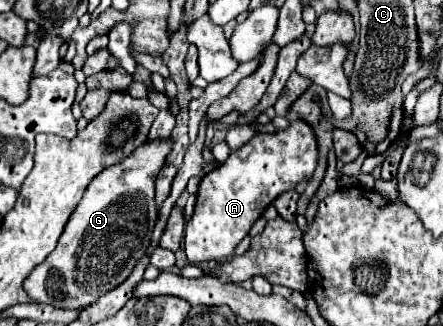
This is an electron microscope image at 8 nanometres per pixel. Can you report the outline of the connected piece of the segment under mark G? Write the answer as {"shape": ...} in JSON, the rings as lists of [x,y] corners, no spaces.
{"shape":[[[170,139],[144,143],[122,163],[104,169],[92,179],[82,201],[70,215],[56,249],[24,281],[24,291],[34,301],[60,301],[62,309],[86,307],[130,277],[152,241],[152,229],[158,217],[154,179],[170,147]]]}

